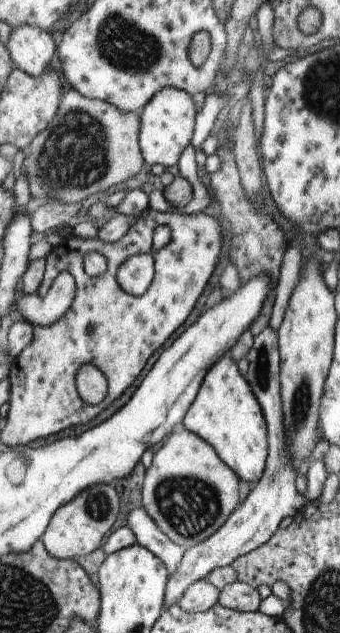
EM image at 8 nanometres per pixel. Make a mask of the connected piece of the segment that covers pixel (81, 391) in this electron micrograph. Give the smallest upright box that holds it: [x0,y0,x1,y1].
[75,363,108,405]

